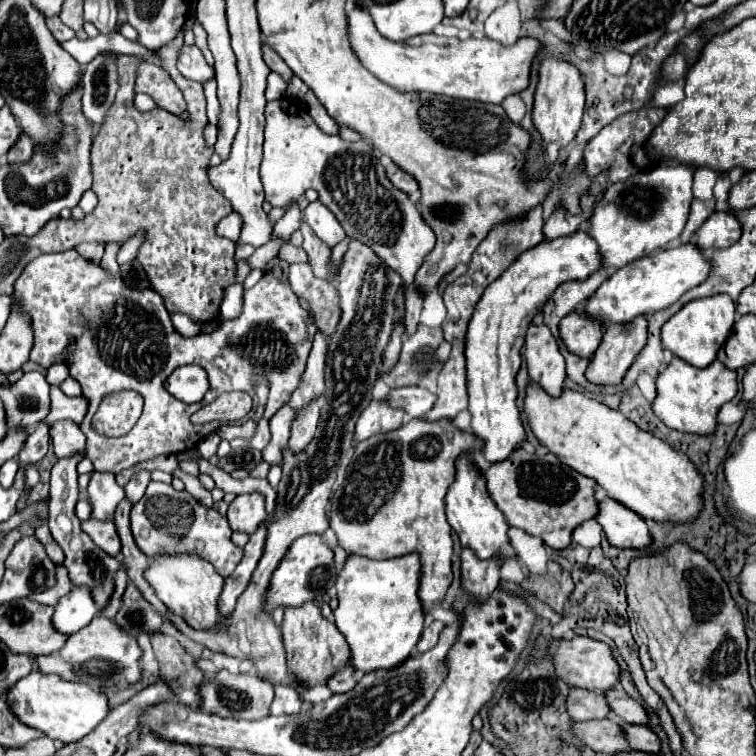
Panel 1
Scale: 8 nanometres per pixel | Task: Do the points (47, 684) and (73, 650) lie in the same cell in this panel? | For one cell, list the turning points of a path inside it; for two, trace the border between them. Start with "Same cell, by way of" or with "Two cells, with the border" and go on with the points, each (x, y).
Two cells, with the border (35, 659), (40, 672), (44, 674), (58, 675), (61, 679), (69, 680), (70, 682), (84, 683), (97, 690), (102, 689)

